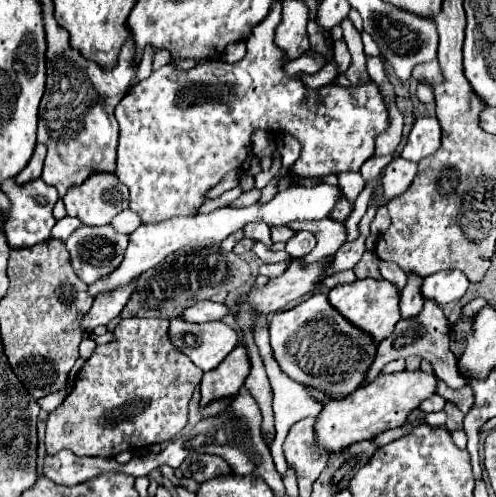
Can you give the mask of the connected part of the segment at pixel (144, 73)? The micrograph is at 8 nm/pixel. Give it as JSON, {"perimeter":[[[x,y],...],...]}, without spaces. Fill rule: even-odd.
{"perimeter":[[[145,47],[145,55],[143,55],[143,61],[141,61],[141,65],[139,65],[139,75],[135,75],[135,79],[133,79],[133,83],[131,83],[131,87],[135,87],[139,81],[143,81],[143,79],[147,79],[149,75],[151,75],[151,47]]]}

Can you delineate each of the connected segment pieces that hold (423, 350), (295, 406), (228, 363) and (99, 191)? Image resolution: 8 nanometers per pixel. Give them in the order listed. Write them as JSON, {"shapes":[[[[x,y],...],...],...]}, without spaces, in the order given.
{"shapes":[[[[425,301],[425,307],[423,311],[411,319],[411,321],[399,321],[391,333],[391,337],[387,337],[385,341],[379,343],[377,347],[377,355],[375,355],[375,361],[371,363],[365,379],[361,385],[367,385],[371,383],[379,371],[383,369],[383,365],[387,365],[389,361],[393,359],[399,359],[399,357],[409,357],[409,355],[419,355],[423,357],[425,361],[429,361],[435,369],[435,373],[453,389],[459,389],[463,385],[467,385],[467,381],[461,381],[461,375],[457,373],[457,359],[455,355],[449,351],[449,337],[447,337],[447,317],[443,315],[443,309],[437,309],[437,305],[433,305],[433,301]]],[[[255,315],[255,323],[253,325],[253,336],[254,341],[259,349],[259,354],[261,359],[263,359],[263,365],[265,365],[265,371],[269,375],[269,381],[271,381],[271,387],[273,387],[273,413],[275,413],[275,429],[277,429],[277,435],[275,435],[275,441],[271,445],[271,455],[273,455],[273,461],[275,461],[275,467],[281,475],[285,475],[287,471],[287,461],[283,457],[283,441],[289,433],[289,427],[299,421],[299,419],[305,419],[305,417],[317,417],[323,409],[321,403],[317,403],[309,391],[305,387],[301,387],[297,381],[289,379],[277,365],[275,357],[273,357],[273,351],[271,351],[270,340],[269,340],[269,330],[268,330],[268,320],[267,317],[262,315]]],[[[237,347],[229,357],[213,371],[203,373],[201,379],[201,407],[233,397],[249,375],[249,359],[245,347]]],[[[93,173],[93,177],[85,179],[77,189],[69,189],[63,201],[67,215],[81,219],[83,225],[109,225],[117,213],[129,207],[129,189],[113,173]]]]}

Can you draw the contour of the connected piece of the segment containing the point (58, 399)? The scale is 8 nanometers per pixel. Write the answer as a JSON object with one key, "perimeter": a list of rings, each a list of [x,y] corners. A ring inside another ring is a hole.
{"perimeter":[[[67,385],[67,387],[63,387],[63,389],[59,389],[57,393],[53,393],[53,395],[45,395],[43,399],[39,399],[37,403],[39,403],[39,407],[43,409],[43,411],[53,411],[55,407],[59,407],[61,403],[63,403],[63,399],[65,399],[65,395],[67,395],[67,389],[69,389],[71,385]]]}

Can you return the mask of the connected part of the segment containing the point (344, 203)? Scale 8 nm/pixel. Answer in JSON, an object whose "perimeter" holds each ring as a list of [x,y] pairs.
{"perimeter":[[[341,197],[341,199],[337,201],[337,205],[333,207],[333,213],[329,213],[329,219],[343,223],[343,221],[351,215],[351,211],[353,211],[353,203],[347,201],[345,197]]]}

